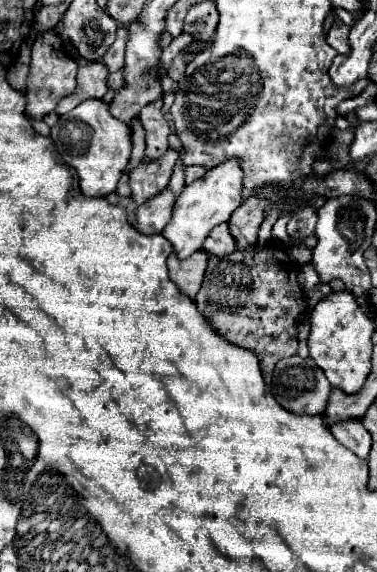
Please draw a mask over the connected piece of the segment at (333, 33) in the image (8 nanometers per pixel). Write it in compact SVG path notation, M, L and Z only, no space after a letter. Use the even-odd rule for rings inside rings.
M334 19L332 29L328 31L328 43L334 47L338 53L350 53L350 41L348 41L348 31L350 27L344 25L340 19Z

